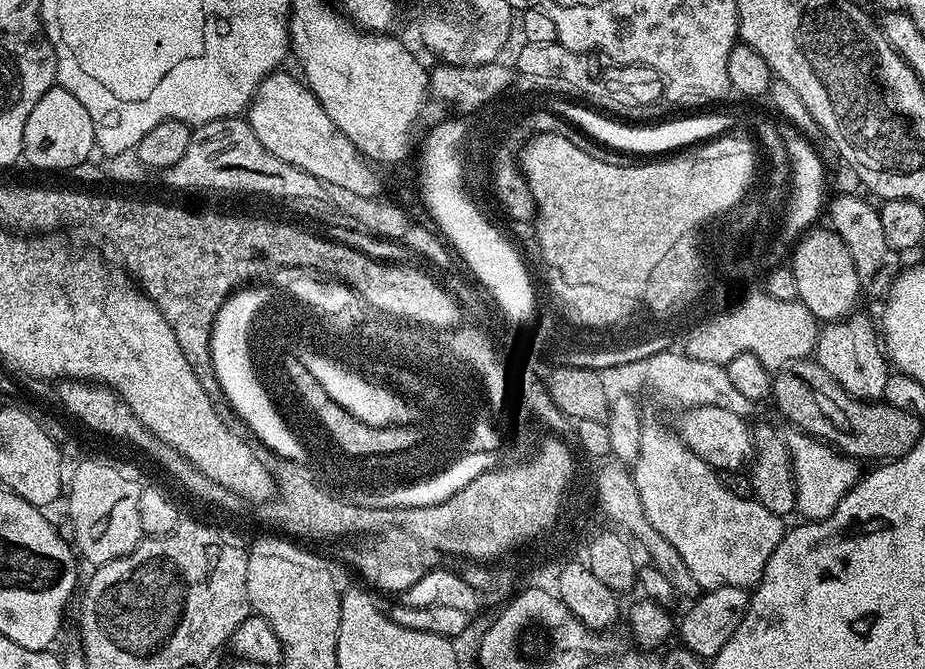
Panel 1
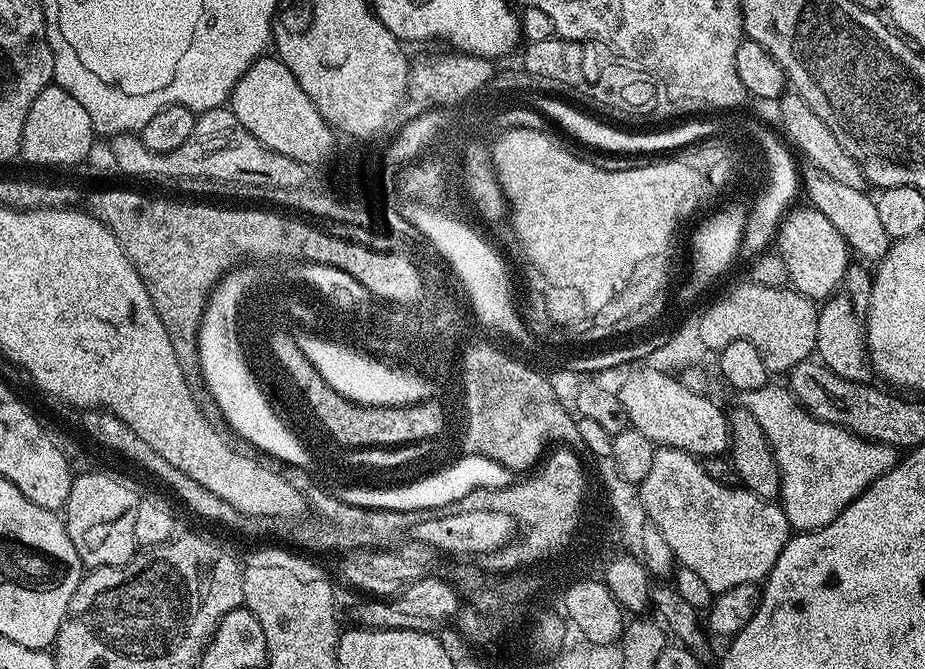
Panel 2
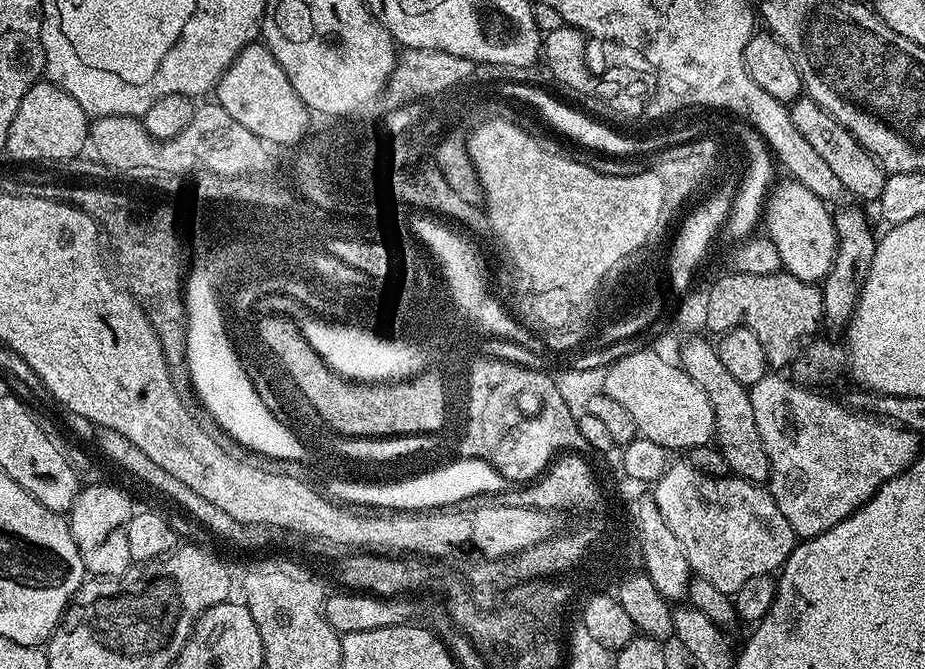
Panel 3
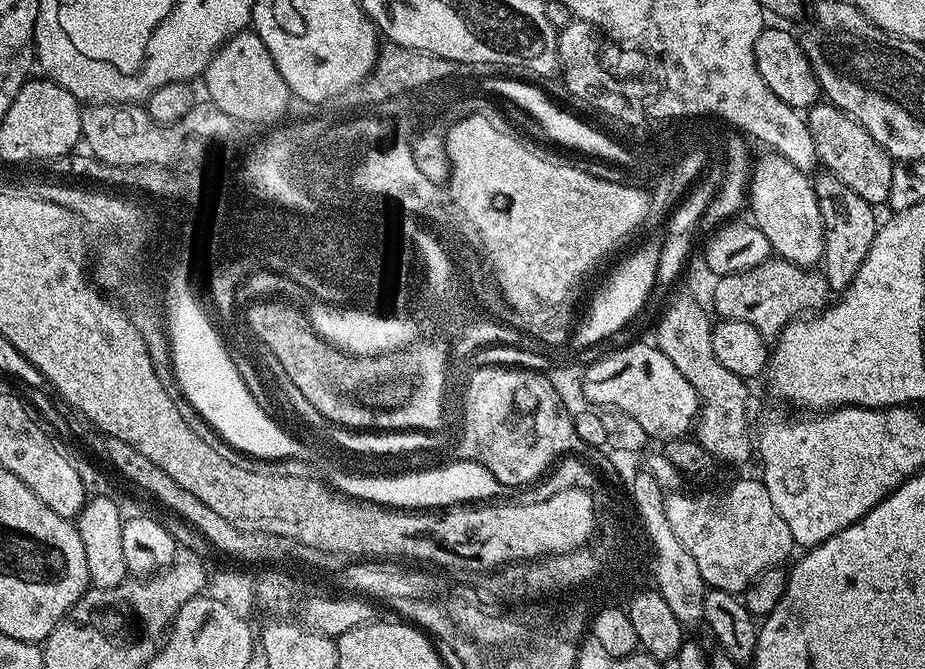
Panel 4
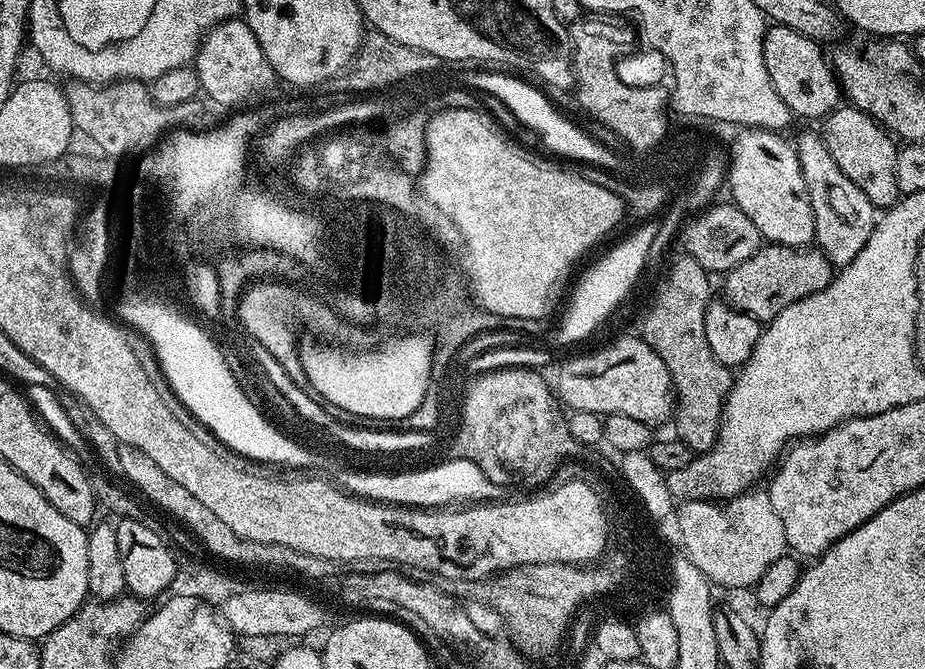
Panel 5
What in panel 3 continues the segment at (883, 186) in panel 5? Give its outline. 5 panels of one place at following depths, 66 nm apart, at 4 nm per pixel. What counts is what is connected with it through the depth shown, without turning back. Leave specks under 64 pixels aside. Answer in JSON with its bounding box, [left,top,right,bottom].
[790,94,886,202]

